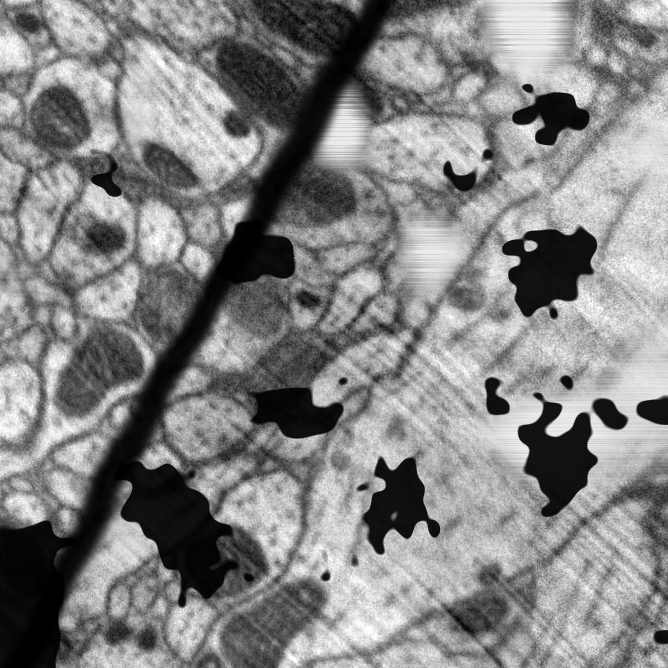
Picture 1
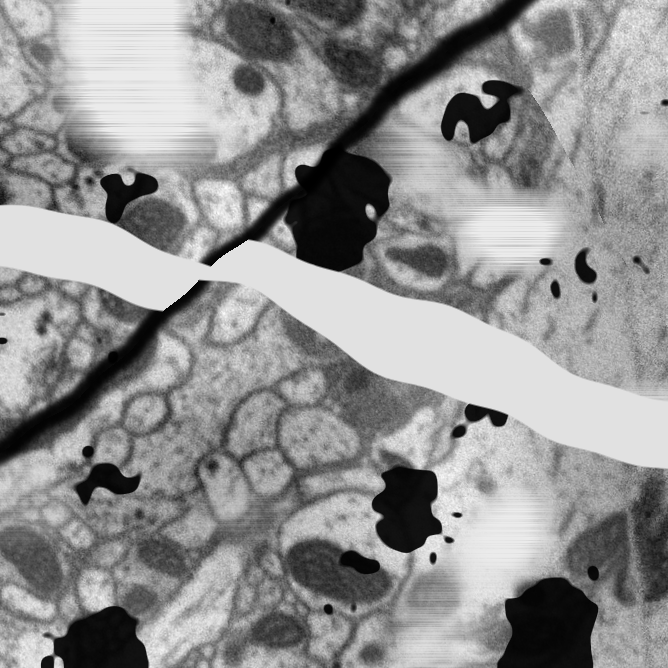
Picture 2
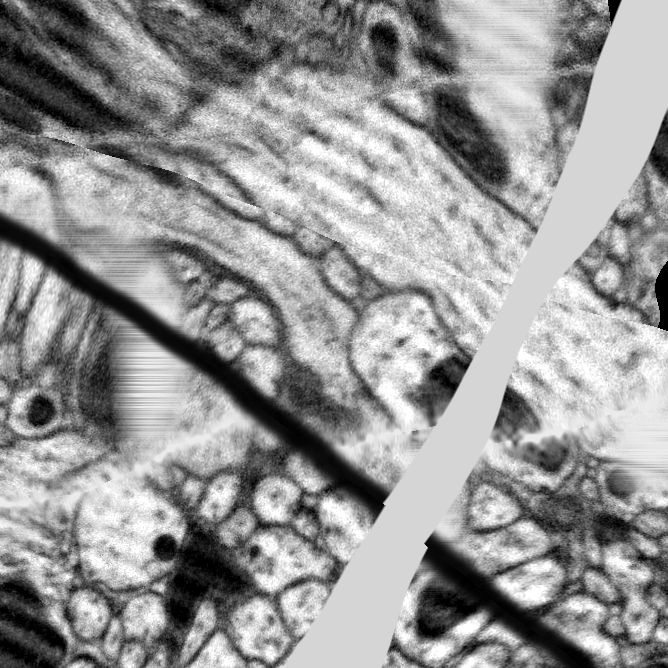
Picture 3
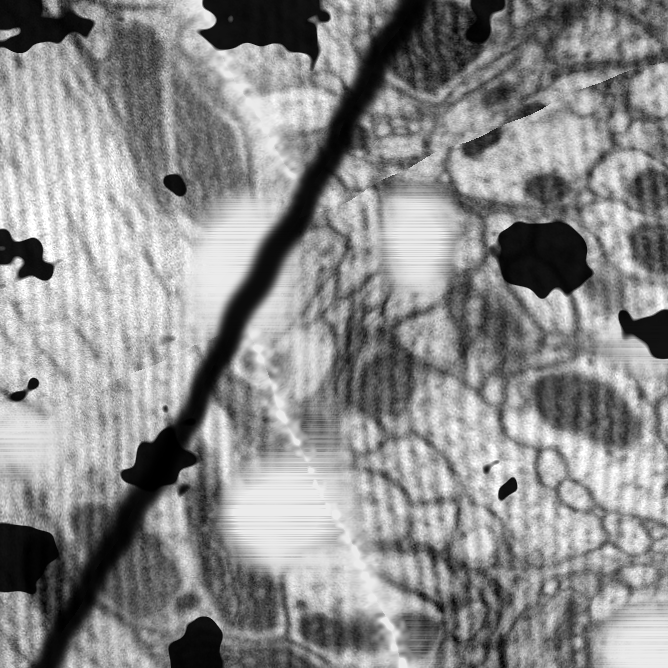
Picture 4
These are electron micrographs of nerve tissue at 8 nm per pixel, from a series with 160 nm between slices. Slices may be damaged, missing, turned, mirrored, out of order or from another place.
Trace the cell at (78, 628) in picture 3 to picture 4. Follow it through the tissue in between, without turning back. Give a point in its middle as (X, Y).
(659, 89)

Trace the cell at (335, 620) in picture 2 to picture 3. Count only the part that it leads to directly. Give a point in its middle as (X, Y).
(629, 488)

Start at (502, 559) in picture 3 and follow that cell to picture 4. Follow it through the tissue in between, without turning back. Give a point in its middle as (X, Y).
(415, 467)

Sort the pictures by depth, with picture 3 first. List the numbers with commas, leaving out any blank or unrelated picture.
3, 1, 2, 4

